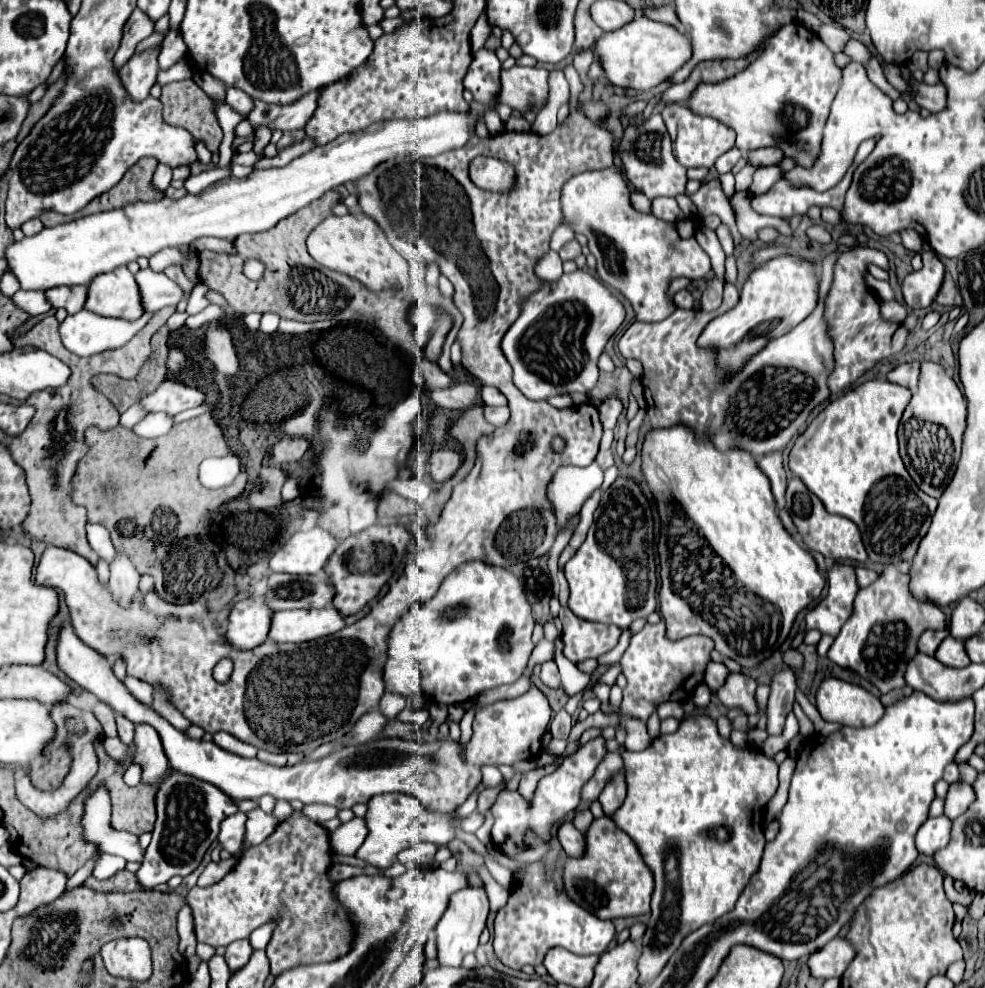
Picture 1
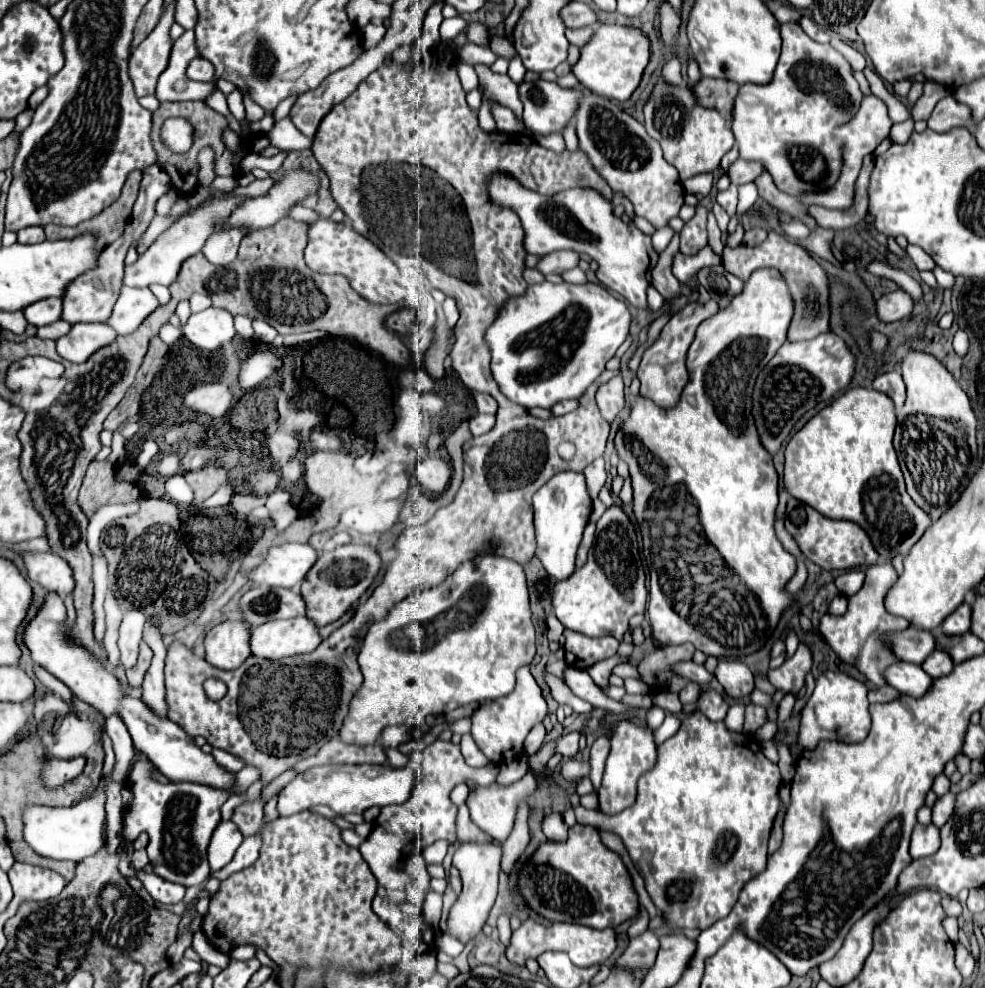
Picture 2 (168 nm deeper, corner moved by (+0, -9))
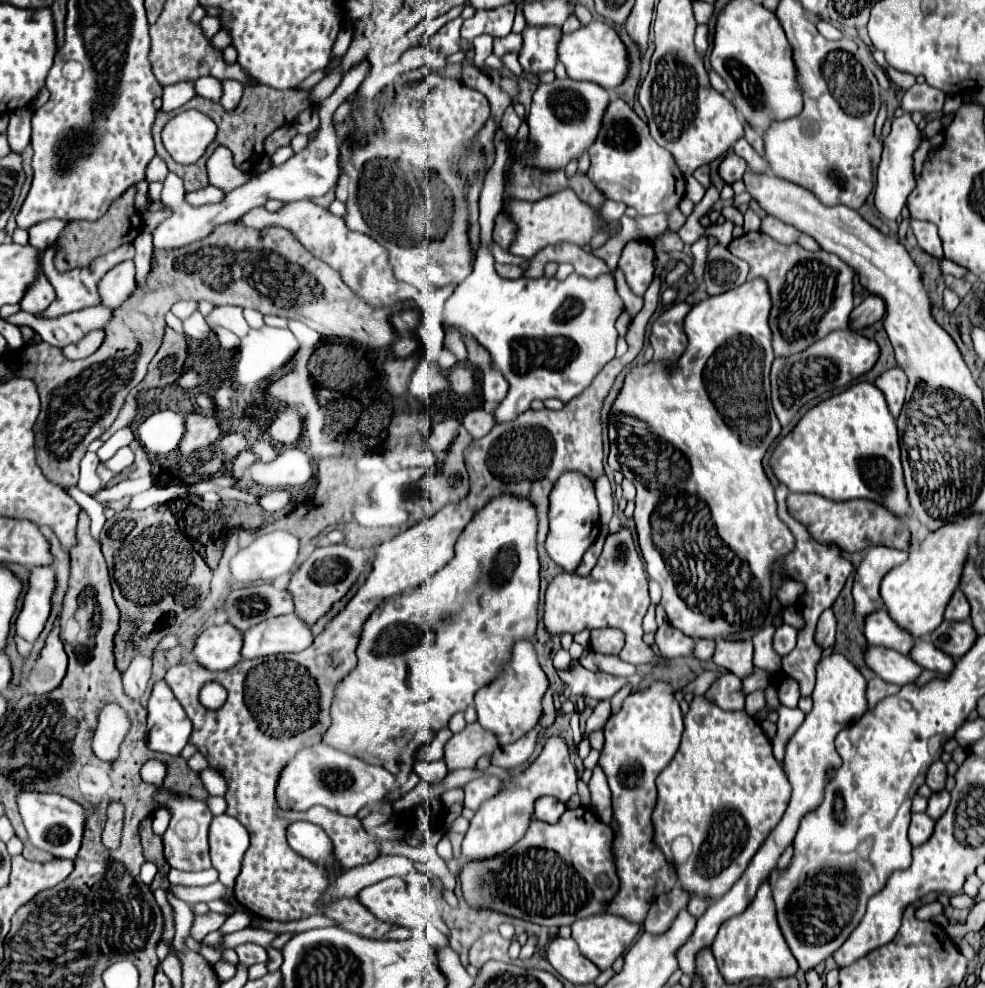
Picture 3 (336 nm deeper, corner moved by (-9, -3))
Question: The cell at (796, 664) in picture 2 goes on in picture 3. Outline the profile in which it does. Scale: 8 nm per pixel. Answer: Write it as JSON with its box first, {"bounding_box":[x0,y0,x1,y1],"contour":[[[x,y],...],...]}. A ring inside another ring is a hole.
{"bounding_box":[815,610,835,650],"contour":[[[825,610],[815,628],[815,644],[821,650],[827,650],[833,646],[833,642],[835,642],[835,616],[831,610]]]}

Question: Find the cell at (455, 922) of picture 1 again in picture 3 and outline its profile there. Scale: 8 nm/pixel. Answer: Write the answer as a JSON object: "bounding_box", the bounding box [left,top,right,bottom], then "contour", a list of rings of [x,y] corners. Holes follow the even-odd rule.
{"bounding_box":[461,736,579,862],"contour":[[[551,736],[543,746],[539,758],[527,770],[517,774],[513,784],[505,782],[505,790],[499,796],[495,796],[495,800],[487,800],[487,804],[483,804],[475,812],[461,848],[463,860],[483,862],[507,852],[525,836],[525,830],[529,828],[529,822],[533,818],[535,800],[539,800],[541,796],[553,796],[561,802],[567,802],[573,794],[577,794],[577,780],[579,776],[569,760],[567,744],[561,738]]]}

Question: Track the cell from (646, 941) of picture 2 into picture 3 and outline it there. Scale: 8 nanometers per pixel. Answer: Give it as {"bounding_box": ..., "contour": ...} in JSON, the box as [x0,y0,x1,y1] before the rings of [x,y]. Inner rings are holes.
{"bounding_box":[643,886,689,934],"contour":[[[675,886],[669,894],[661,894],[659,900],[653,902],[653,906],[643,922],[643,930],[649,934],[667,932],[667,928],[671,926],[671,922],[679,914],[679,910],[685,908],[687,900],[689,900],[687,892],[683,892],[679,886]]]}

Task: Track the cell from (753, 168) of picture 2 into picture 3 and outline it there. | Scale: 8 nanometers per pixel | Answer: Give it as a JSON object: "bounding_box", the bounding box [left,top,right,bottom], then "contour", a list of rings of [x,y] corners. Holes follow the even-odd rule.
{"bounding_box":[719,152,747,184],"contour":[[[729,152],[729,154],[723,158],[721,166],[719,166],[721,178],[723,178],[725,182],[729,182],[729,184],[733,184],[733,182],[737,182],[737,180],[743,180],[745,170],[747,170],[747,162],[745,162],[743,158],[735,156],[733,152]]]}

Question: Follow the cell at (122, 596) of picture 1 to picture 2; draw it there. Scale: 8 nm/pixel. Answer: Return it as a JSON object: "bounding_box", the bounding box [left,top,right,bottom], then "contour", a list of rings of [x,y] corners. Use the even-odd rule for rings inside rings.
{"bounding_box":[120,601,144,668],"contour":[[[128,601],[123,603],[123,618],[120,624],[120,652],[122,652],[122,664],[124,668],[134,668],[136,658],[138,658],[138,644],[142,640],[144,629],[144,614],[137,608],[134,608]]]}

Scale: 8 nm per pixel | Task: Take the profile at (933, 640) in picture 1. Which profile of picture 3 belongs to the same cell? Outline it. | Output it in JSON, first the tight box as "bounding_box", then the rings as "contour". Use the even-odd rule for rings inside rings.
{"bounding_box":[863,610,915,654],"contour":[[[877,610],[871,616],[867,616],[863,626],[863,636],[871,646],[893,648],[901,654],[909,654],[915,646],[913,634],[901,628],[885,610]]]}

